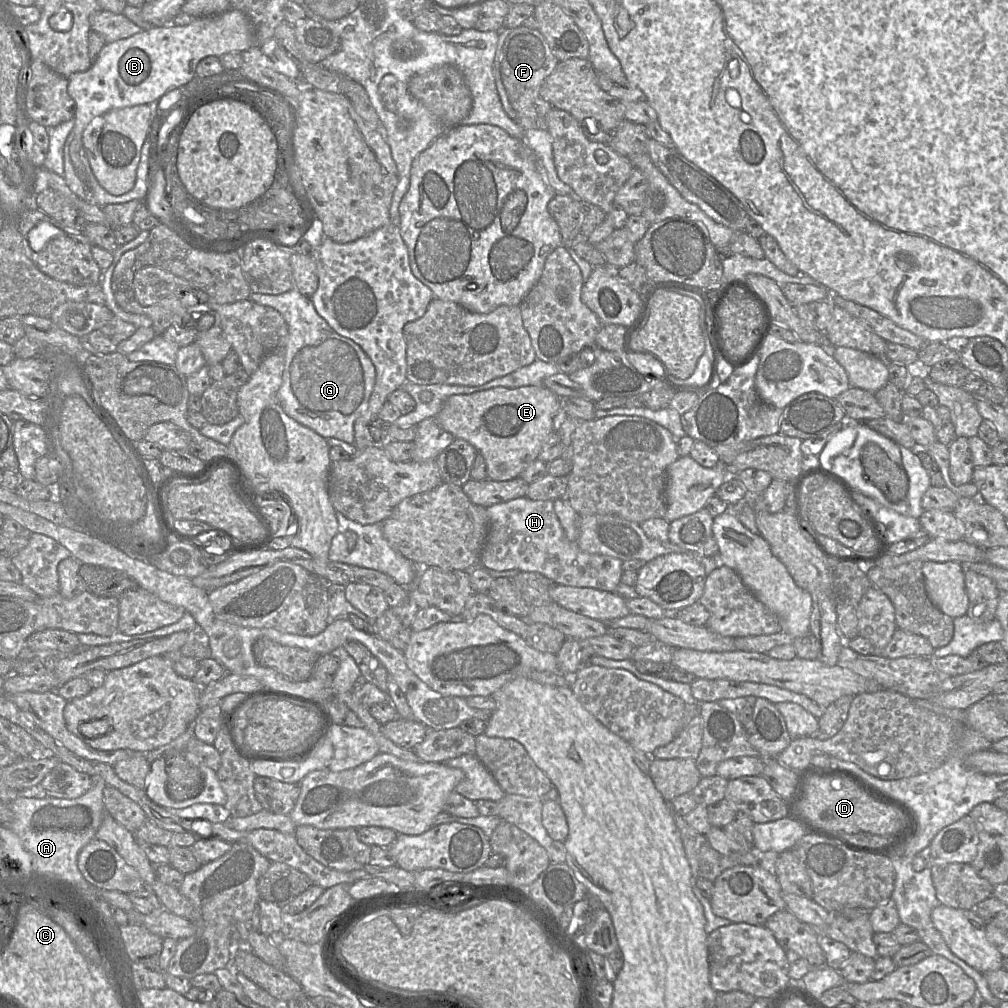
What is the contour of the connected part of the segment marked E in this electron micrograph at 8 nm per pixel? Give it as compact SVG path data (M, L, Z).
M543 385L495 387L450 396L434 418L443 430L476 448L486 462L488 479L509 481L538 459L544 443L554 431L554 418L560 410L561 399Z

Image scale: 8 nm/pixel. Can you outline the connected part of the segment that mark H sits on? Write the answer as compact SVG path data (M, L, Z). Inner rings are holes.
M526 496L487 508L489 530L479 564L487 570L538 572L557 585L594 588L615 592L621 583L623 561L582 551L567 539L551 500L532 500Z

